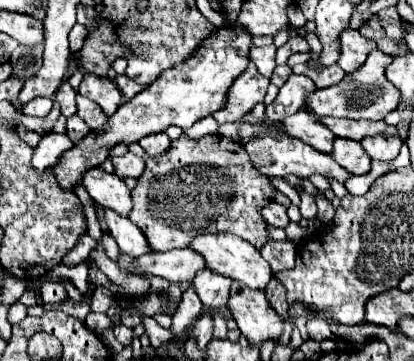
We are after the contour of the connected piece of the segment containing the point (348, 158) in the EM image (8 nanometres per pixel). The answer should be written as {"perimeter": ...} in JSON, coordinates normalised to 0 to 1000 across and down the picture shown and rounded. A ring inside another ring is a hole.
{"perimeter":[[[812,380],[807,391],[807,418],[802,435],[836,463],[841,474],[850,474],[855,485],[874,485],[894,474],[894,429],[879,418],[874,396],[860,385],[831,385],[831,380]]]}

